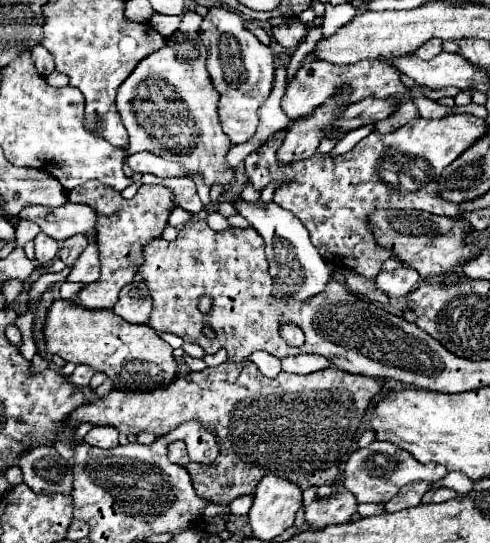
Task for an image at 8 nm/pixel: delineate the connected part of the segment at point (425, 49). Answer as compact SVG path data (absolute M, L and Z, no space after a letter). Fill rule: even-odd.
M431 38L429 42L425 42L423 46L419 46L419 48L417 48L415 56L417 56L417 58L421 58L421 60L431 60L431 58L433 58L433 56L437 56L439 52L441 52L441 40Z

